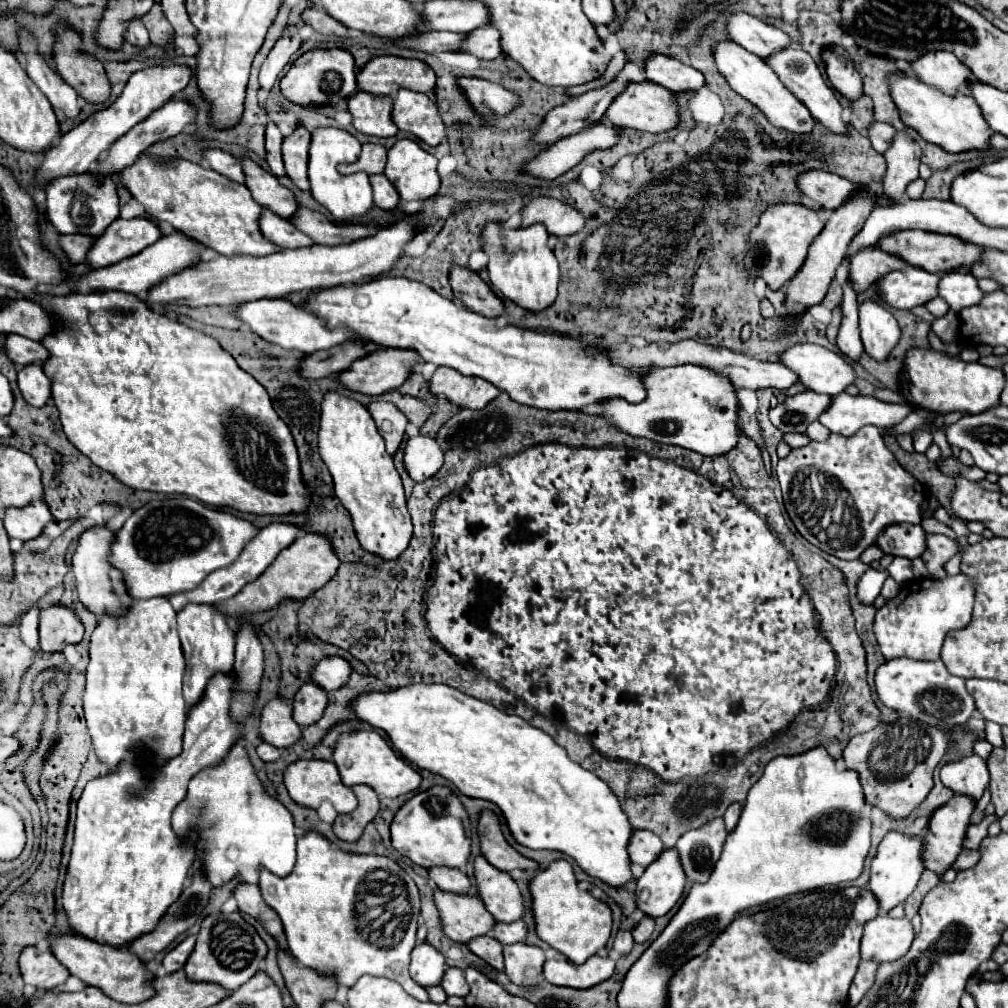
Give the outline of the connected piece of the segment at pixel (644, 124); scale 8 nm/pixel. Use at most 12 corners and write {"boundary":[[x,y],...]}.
{"boundary":[[649,80],[629,82],[605,110],[621,128],[677,126],[675,98]]}

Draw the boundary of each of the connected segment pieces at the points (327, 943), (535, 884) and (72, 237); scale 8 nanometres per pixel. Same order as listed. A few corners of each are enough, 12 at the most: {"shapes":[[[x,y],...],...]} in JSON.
{"shapes":[[[297,838],[259,870],[289,952],[353,986],[409,976],[419,892],[391,858]],[[567,860],[531,880],[539,938],[583,964],[613,912]],[[89,234],[61,236],[71,262],[79,264],[97,238]]]}

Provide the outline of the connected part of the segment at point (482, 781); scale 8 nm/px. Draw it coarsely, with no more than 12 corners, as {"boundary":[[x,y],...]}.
{"boundary":[[449,684],[363,692],[407,762],[615,888],[633,828],[547,732]]}

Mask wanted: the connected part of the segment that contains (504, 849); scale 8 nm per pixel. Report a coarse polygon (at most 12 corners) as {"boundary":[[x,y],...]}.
{"boundary":[[483,810],[479,840],[485,858],[499,870],[539,872],[503,836],[499,816]]}

